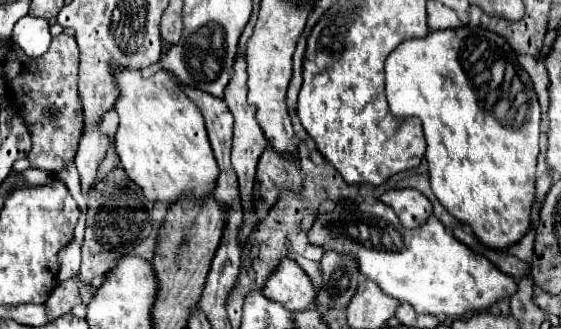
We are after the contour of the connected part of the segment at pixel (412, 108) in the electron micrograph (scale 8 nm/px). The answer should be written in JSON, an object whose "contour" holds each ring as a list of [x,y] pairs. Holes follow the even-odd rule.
{"contour":[[[462,26],[456,30],[436,30],[430,32],[426,38],[416,38],[416,40],[406,40],[402,42],[386,60],[386,98],[390,104],[390,110],[396,118],[408,118],[408,116],[416,116],[422,120],[424,126],[424,136],[426,136],[426,160],[430,166],[430,182],[432,182],[432,192],[436,194],[436,198],[440,200],[440,204],[462,224],[468,224],[476,236],[476,240],[492,250],[506,250],[512,244],[520,242],[522,236],[528,232],[530,228],[530,212],[532,212],[532,204],[534,204],[534,192],[536,192],[536,158],[538,158],[538,140],[540,140],[540,106],[536,100],[536,92],[532,88],[532,82],[528,78],[528,74],[520,68],[520,64],[516,62],[516,56],[510,48],[510,44],[490,32],[484,30],[480,26]],[[496,60],[506,62],[506,66],[510,64],[516,70],[518,80],[524,84],[524,90],[518,92],[514,98],[510,98],[510,94],[506,94],[504,84],[494,84],[492,78],[492,66],[496,64]]]}

